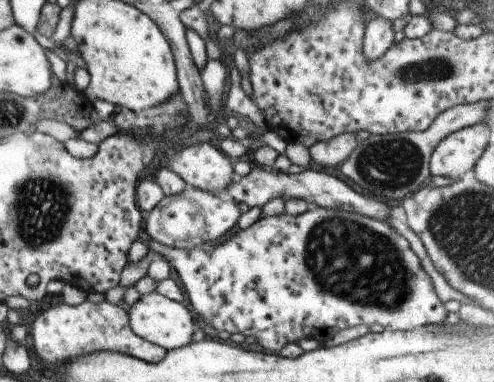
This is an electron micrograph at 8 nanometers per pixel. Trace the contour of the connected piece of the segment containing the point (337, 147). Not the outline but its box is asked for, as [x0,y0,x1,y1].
[308,134,356,167]

